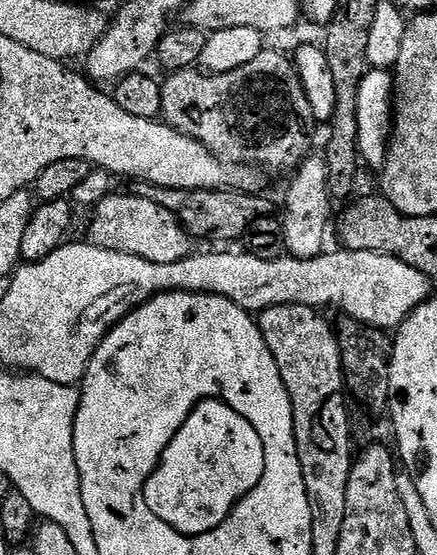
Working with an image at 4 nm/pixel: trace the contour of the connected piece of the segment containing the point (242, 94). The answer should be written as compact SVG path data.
M269 47L262 48L261 53L251 59L251 63L235 67L235 71L204 73L192 68L170 73L164 78L161 94L164 124L196 141L202 141L212 153L230 163L250 167L270 165L273 169L292 170L310 156L309 132L315 128L315 122L311 103L307 103L307 95L303 91L301 76L290 58L288 61L283 54Z

